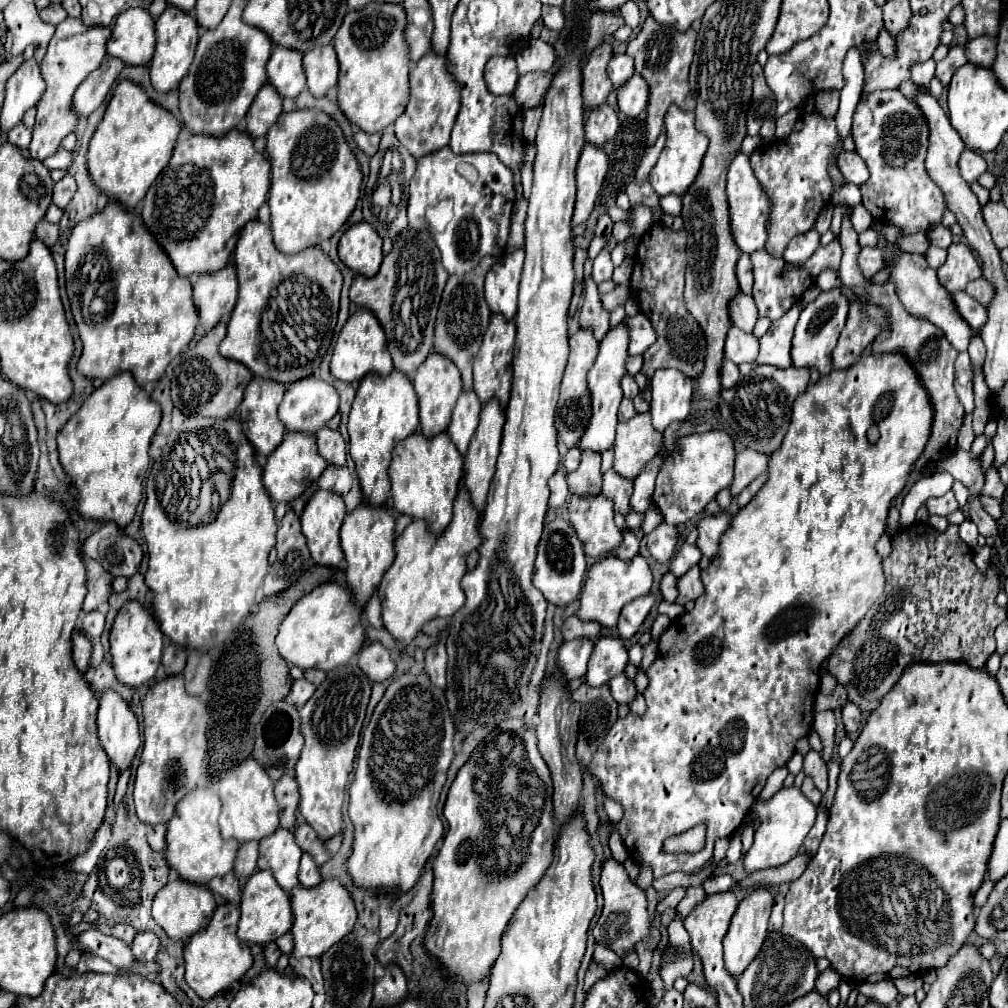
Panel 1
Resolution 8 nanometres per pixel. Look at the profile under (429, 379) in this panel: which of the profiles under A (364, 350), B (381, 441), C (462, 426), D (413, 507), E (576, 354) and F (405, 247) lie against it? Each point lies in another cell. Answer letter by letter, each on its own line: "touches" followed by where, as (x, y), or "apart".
A: apart
B: touches (418, 403)
C: touches (452, 410)
D: touches (430, 436)
E: apart
F: touches (420, 364)

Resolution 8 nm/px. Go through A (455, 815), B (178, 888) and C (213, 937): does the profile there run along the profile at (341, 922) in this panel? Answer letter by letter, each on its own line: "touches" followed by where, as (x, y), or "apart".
A: apart
B: apart
C: apart

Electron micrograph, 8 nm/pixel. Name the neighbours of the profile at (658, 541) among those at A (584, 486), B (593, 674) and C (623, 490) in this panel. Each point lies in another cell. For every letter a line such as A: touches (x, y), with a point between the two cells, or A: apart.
A: apart
B: apart
C: apart

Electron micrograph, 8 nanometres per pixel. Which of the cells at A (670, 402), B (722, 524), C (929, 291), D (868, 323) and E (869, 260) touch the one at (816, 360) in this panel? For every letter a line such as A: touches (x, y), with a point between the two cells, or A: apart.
A: apart
B: apart
C: apart
D: touches (839, 335)
E: apart

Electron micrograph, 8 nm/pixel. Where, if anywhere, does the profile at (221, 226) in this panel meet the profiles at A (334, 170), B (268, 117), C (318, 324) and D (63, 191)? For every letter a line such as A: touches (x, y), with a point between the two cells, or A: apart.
A: touches (270, 174)
B: touches (248, 132)
C: touches (238, 237)
D: apart

